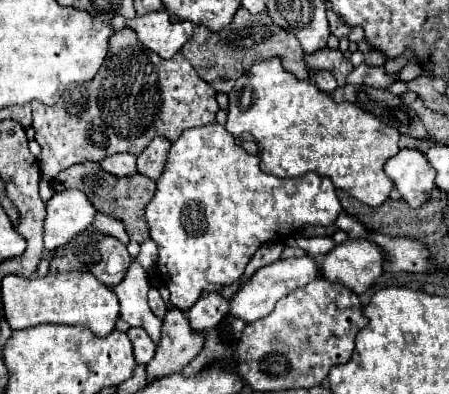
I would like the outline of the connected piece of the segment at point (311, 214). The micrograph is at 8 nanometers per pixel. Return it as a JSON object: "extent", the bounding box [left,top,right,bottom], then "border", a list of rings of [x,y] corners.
{"extent":[145,122,341,310],"border":[[[211,122],[209,126],[185,130],[185,134],[171,144],[165,170],[157,180],[155,196],[147,204],[145,220],[149,222],[151,238],[159,246],[157,270],[171,292],[171,302],[181,310],[189,310],[205,286],[227,286],[237,282],[263,242],[281,242],[305,224],[329,226],[335,222],[339,212],[341,204],[329,178],[315,172],[307,172],[299,178],[269,176],[261,172],[259,156],[249,154],[221,124]]]}

